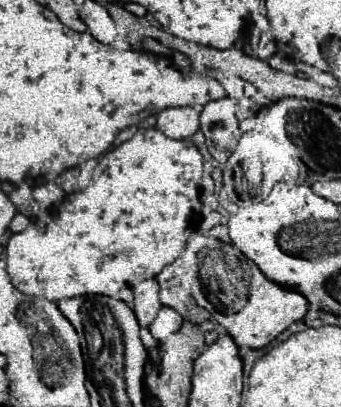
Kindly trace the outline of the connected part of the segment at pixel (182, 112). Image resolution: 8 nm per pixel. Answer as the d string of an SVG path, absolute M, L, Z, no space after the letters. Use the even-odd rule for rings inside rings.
M172 107L158 113L158 129L170 139L192 137L200 129L198 111L194 107Z

